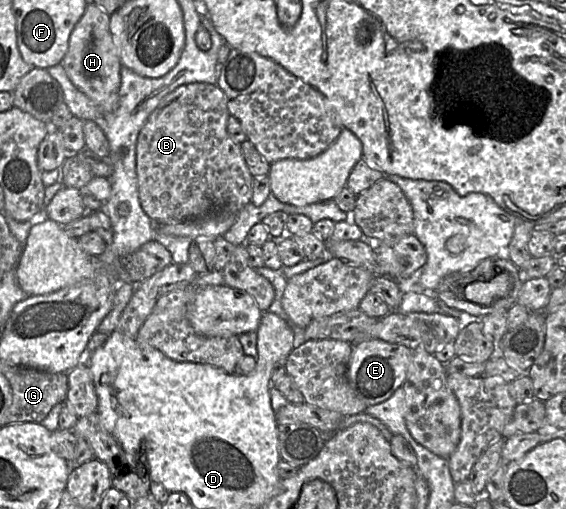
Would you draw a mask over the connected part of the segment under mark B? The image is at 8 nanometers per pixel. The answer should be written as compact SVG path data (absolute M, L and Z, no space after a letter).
M184 84L168 93L141 128L136 147L137 189L144 212L154 223L175 224L219 211L239 212L251 202L251 175L240 145L227 132L227 98L216 84Z

